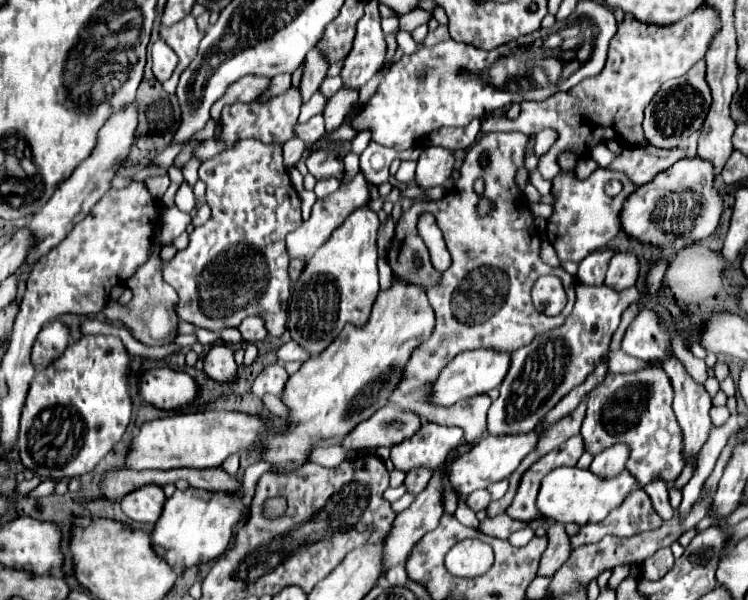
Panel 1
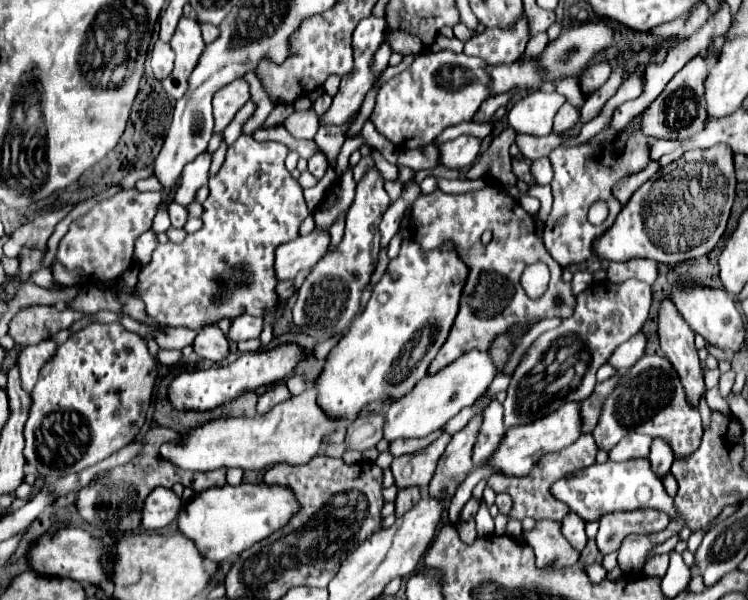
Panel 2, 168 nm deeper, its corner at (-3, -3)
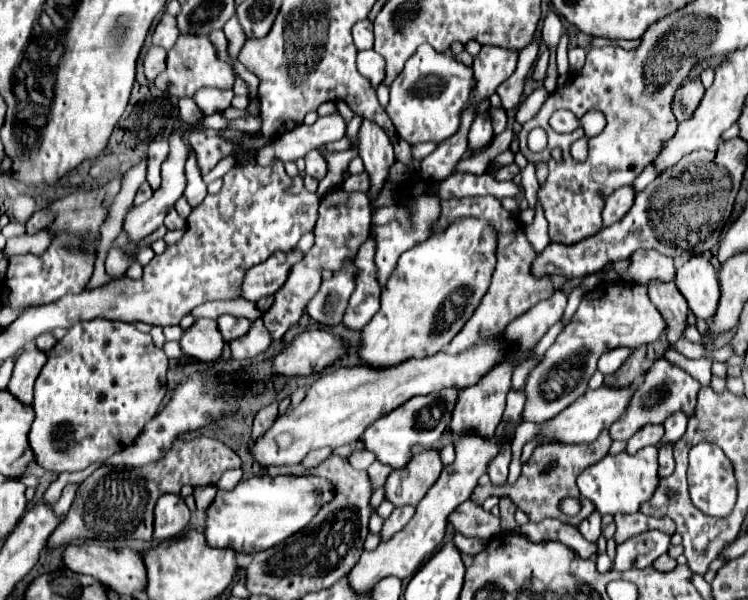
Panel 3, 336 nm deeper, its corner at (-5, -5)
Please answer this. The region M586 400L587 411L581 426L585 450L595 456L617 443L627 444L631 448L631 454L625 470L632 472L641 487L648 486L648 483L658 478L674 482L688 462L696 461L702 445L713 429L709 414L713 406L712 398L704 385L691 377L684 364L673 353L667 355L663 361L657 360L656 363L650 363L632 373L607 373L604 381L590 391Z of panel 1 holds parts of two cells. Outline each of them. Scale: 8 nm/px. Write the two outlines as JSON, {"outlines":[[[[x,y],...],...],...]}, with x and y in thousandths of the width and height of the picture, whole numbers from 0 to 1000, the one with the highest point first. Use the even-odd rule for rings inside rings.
{"outlines":[[[[900,588],[892,592],[884,608],[900,645],[900,685],[913,722],[913,758],[916,770],[930,768],[932,758],[944,738],[949,717],[953,715],[948,685],[953,677],[952,663],[940,640],[933,638],[914,613],[914,607]]],[[[884,602],[845,622],[811,622],[807,635],[785,660],[785,685],[777,710],[782,750],[793,760],[825,738],[844,747],[836,783],[854,800],[857,812],[873,798],[901,803],[916,775],[913,722],[900,685],[900,645]]]]}

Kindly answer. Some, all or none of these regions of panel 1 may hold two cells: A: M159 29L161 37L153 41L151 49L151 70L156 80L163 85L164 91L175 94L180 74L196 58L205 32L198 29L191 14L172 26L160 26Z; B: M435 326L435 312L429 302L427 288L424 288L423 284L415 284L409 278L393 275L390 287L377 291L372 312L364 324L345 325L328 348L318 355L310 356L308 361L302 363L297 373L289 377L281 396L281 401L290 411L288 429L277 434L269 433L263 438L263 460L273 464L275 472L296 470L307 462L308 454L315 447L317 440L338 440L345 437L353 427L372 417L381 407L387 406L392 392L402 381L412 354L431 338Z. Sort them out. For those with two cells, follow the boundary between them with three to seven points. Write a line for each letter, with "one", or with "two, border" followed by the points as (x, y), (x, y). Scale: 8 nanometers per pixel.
A: two, border (160, 37), (165, 40), (177, 57), (177, 63), (171, 75), (161, 82)
B: one

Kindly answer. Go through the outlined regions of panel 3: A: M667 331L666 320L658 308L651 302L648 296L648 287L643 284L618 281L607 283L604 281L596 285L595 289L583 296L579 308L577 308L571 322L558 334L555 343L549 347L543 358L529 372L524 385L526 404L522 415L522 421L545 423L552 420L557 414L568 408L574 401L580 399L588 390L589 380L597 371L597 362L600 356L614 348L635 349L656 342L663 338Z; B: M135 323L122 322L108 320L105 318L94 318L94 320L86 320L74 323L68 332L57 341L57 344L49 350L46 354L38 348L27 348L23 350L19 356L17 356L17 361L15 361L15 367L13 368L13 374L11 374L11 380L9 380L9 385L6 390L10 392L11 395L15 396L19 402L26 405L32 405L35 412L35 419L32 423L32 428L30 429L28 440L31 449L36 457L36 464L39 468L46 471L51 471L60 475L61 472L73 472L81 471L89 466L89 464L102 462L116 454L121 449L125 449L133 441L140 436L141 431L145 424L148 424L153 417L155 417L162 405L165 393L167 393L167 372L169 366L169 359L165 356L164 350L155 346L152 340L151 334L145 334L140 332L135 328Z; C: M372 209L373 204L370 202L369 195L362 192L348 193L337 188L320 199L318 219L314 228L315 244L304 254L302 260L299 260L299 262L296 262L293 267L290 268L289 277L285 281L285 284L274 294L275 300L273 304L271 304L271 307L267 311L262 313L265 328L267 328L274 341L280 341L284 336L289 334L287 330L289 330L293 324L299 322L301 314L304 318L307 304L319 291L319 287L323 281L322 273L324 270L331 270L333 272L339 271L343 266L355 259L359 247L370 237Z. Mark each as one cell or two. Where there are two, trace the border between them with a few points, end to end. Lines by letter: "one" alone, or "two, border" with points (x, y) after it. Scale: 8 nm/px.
A: one
B: two, border (46, 354), (45, 362), (33, 384), (32, 404)
C: one

